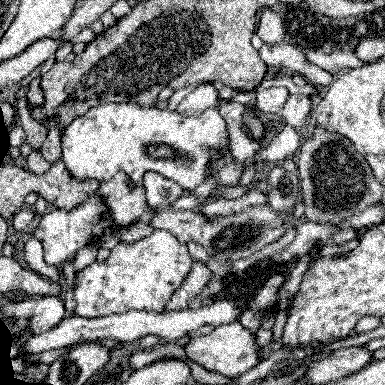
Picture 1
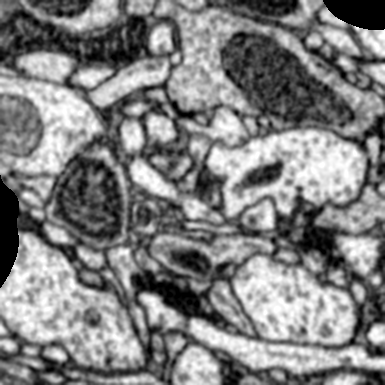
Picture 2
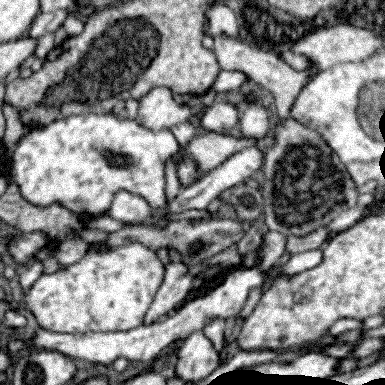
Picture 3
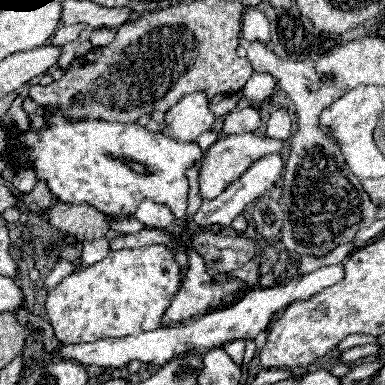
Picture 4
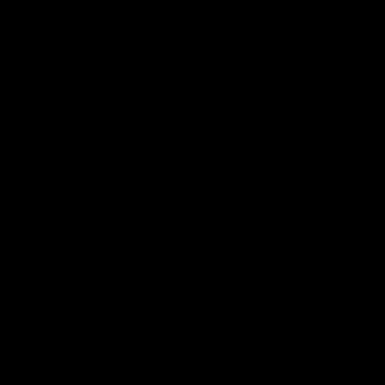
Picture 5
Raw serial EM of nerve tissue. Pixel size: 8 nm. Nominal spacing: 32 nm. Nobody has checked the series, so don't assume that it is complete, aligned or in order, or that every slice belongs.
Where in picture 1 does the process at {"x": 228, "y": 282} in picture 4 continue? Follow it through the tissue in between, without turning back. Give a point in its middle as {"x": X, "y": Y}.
{"x": 198, "y": 282}

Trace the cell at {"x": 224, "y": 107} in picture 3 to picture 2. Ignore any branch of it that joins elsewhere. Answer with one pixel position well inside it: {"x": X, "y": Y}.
{"x": 160, "y": 129}

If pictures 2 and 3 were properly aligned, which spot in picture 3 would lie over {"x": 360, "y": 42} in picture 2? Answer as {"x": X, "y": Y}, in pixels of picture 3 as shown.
{"x": 27, "y": 25}

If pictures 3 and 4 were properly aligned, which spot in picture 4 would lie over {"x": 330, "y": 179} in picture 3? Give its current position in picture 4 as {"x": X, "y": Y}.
{"x": 344, "y": 196}

